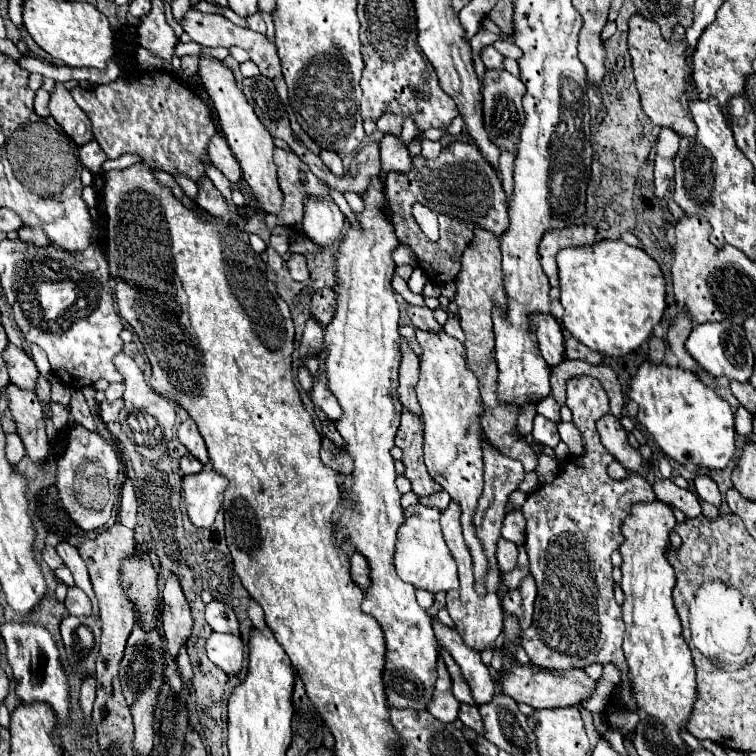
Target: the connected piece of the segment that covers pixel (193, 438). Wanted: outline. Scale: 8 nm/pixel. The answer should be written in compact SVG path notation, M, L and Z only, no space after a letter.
M189 418L189 420L185 420L185 422L179 424L177 434L179 434L179 440L185 444L185 448L187 448L203 466L207 466L207 464L209 464L209 454L207 454L205 442L203 442L199 430L197 430L197 424Z

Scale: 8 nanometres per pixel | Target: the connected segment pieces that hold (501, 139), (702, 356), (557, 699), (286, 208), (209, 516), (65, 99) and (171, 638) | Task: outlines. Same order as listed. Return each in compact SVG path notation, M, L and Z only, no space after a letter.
M487 70L485 72L485 88L483 88L483 122L491 140L499 150L511 152L515 156L515 140L519 140L519 132L523 128L523 82L509 74L507 70Z
M705 322L705 324L697 324L691 330L691 336L687 338L685 344L687 352L693 356L693 360L711 376L723 376L729 380L737 380L737 382L749 382L751 372L753 372L753 350L745 338L745 330L739 324L731 324L731 322Z
M515 666L511 672L503 672L501 690L517 702L525 702L533 708L581 708L583 700L587 700L595 692L597 682L585 674L585 670L545 670L539 666Z
M275 148L275 164L279 174L279 186L283 190L283 210L274 217L267 214L265 222L269 229L274 226L295 226L303 220L303 204L307 196L329 198L331 186L319 180L309 166L291 150Z
M203 468L203 472L189 474L183 478L183 496L191 522L197 528L207 528L213 524L221 504L223 492L227 488L227 478L213 468Z
M55 82L49 100L49 110L51 116L59 122L59 126L67 132L67 136L71 136L79 146L87 144L93 138L91 122L87 120L87 114L75 104L73 96L61 82Z
M169 574L163 586L163 634L167 640L167 652L177 656L183 642L187 642L191 634L191 608L187 604L187 598L183 594L181 582L175 574Z

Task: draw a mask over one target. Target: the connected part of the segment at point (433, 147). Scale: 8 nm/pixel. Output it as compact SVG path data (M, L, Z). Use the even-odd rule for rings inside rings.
M421 140L421 156L427 160L435 160L441 152L441 144L439 142L431 142L431 140Z

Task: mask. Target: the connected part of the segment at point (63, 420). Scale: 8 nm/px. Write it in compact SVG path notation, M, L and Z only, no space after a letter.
M51 404L51 412L53 412L53 424L57 430L63 430L69 422L69 408L63 404Z

